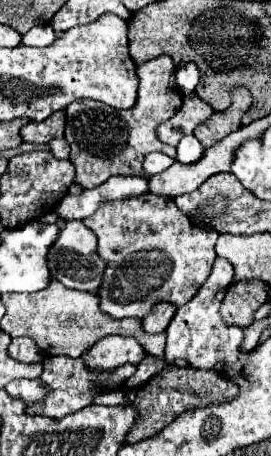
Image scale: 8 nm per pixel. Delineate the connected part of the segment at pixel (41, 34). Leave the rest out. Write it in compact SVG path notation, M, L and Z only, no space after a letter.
M50 24L48 26L36 26L22 36L24 46L48 46L54 40L56 40L56 32L52 30Z

